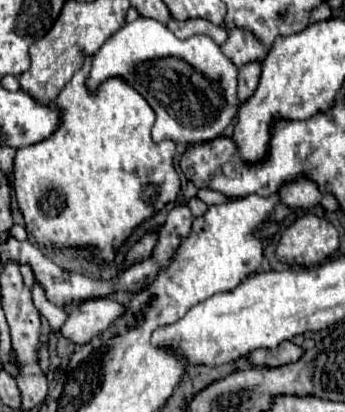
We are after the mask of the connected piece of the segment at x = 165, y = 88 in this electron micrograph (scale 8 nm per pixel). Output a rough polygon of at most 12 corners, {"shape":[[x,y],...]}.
{"shape":[[155,19],[93,55],[157,113],[157,143],[201,143],[239,109],[237,69],[205,35]]}

